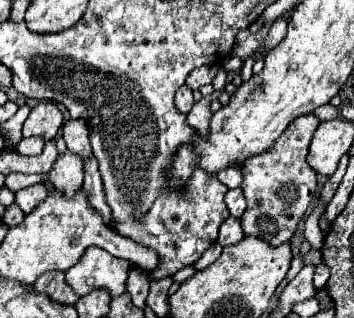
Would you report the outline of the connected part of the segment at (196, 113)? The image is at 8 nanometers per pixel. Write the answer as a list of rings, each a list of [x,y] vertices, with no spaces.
[[[241,68],[228,73],[227,82],[221,90],[216,90],[212,94],[204,96],[199,102],[196,102],[190,112],[187,114],[187,123],[204,138],[208,138],[209,124],[212,112],[210,103],[218,99],[225,87],[232,82],[233,78],[241,72]]]

